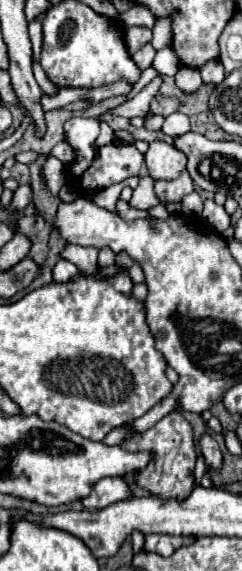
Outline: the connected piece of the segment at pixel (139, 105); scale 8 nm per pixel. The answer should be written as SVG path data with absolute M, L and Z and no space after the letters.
M156 75L140 93L136 93L130 101L124 101L120 105L116 105L114 109L110 109L108 113L112 115L122 115L122 117L146 117L150 111L150 97L154 97L158 93L162 85L162 75Z

